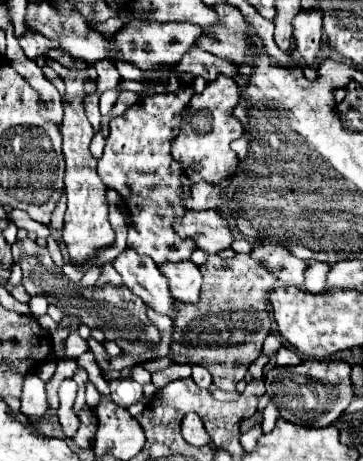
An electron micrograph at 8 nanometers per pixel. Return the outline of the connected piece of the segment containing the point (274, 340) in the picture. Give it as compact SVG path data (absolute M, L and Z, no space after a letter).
M269 334L267 338L265 338L265 344L263 344L263 352L265 352L265 356L267 358L273 358L275 356L275 352L281 348L281 340L279 340L279 336L277 334Z

